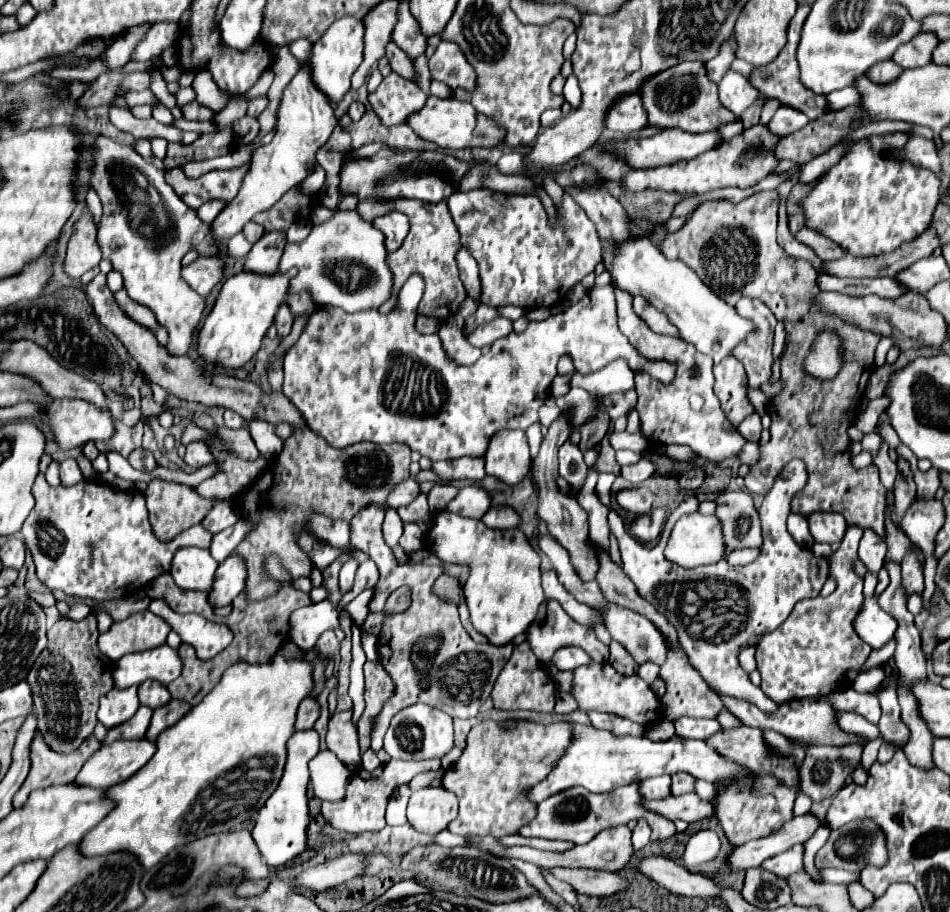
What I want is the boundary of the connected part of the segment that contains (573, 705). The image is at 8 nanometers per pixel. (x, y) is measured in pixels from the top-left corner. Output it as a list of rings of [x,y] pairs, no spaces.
[[[560,693],[557,697],[554,711],[558,714],[571,713],[578,709],[577,703],[569,693]]]

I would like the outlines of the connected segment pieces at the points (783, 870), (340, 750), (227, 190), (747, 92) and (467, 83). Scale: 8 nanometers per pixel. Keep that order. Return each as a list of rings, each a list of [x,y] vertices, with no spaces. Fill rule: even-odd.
[[[796,844],[790,850],[782,852],[780,856],[764,860],[762,868],[776,872],[778,876],[790,876],[796,872],[806,872],[806,868],[804,868],[804,844]]]
[[[336,712],[328,722],[326,746],[334,752],[350,770],[360,768],[358,732],[352,724],[352,712]]]
[[[176,166],[168,170],[166,176],[168,176],[168,184],[172,184],[174,192],[190,208],[200,208],[208,200],[224,200],[224,202],[234,200],[246,170],[248,166],[234,170],[212,170],[202,174],[200,178],[188,178],[182,166]]]
[[[730,70],[724,76],[724,80],[720,80],[718,94],[720,94],[722,104],[740,118],[758,100],[760,90],[754,88],[752,82],[748,78],[744,78],[742,74]]]
[[[440,42],[434,56],[430,58],[430,72],[436,80],[454,88],[472,90],[476,86],[476,72],[466,62],[462,50],[454,42]]]

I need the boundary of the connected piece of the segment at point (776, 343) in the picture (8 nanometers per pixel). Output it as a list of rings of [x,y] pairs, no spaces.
[[[778,322],[778,324],[775,327],[774,338],[773,338],[774,362],[777,360],[777,358],[780,356],[780,354],[783,351],[785,344],[785,337],[786,333],[784,329],[784,324],[782,324],[782,322]]]

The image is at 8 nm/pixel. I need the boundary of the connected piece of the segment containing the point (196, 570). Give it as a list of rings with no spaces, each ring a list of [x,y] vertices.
[[[188,546],[188,548],[176,550],[170,574],[182,590],[208,592],[212,586],[216,568],[218,568],[218,562],[210,556],[208,550]]]

